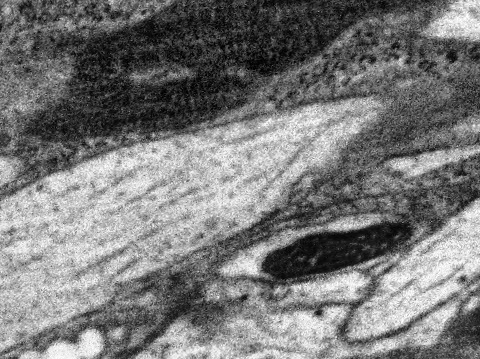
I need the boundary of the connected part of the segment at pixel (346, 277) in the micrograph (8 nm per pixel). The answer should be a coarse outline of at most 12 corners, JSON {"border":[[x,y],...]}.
{"border":[[367,270],[274,283],[273,307],[360,303],[377,277]]}

